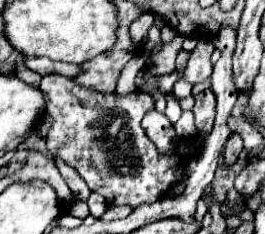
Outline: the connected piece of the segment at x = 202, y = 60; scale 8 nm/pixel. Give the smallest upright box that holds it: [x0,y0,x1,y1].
[182,40,214,86]

